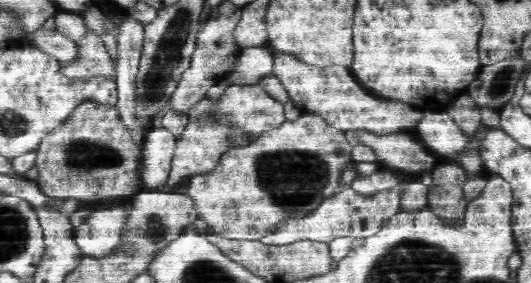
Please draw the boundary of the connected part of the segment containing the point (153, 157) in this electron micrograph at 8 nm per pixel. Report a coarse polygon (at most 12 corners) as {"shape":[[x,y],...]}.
{"shape":[[151,128],[141,142],[140,192],[158,192],[171,169],[176,135]]}

